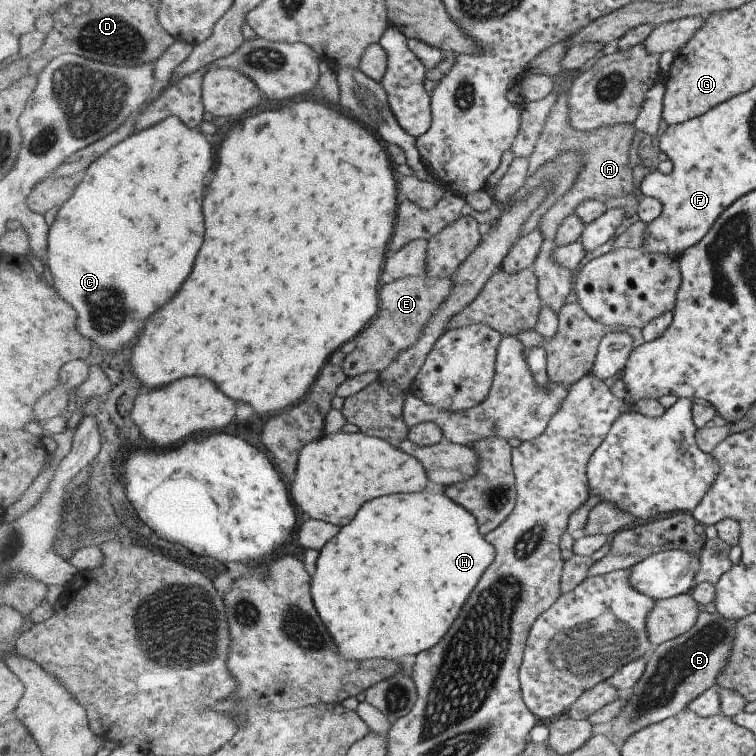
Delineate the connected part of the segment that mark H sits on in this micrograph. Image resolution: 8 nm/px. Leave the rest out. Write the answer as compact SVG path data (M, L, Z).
M434 486L425 489L421 494L397 494L397 496L383 496L383 498L371 500L369 504L365 504L365 508L361 508L361 512L357 512L357 516L353 518L353 524L347 524L342 528L341 534L319 551L317 563L312 570L312 597L325 626L329 632L333 632L332 637L338 652L349 661L380 659L395 661L409 654L417 656L420 652L432 649L449 632L449 628L461 614L465 602L468 602L472 592L484 578L485 572L496 559L495 545L483 536L477 517L469 509L449 498L440 488Z

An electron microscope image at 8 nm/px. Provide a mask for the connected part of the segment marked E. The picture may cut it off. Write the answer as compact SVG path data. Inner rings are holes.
M403 277L381 287L383 312L379 320L373 320L361 336L355 338L356 347L346 355L341 366L348 378L386 369L391 360L406 348L412 347L423 335L424 328L431 323L432 316L449 300L454 282L449 278ZM385 320L385 322L383 322Z

